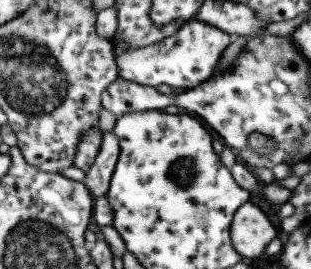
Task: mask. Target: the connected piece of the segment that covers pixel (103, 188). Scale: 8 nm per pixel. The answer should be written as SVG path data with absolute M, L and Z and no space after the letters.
M111 132L102 133L98 154L96 154L92 166L86 170L82 180L92 198L106 194L118 154L119 146L116 137Z

